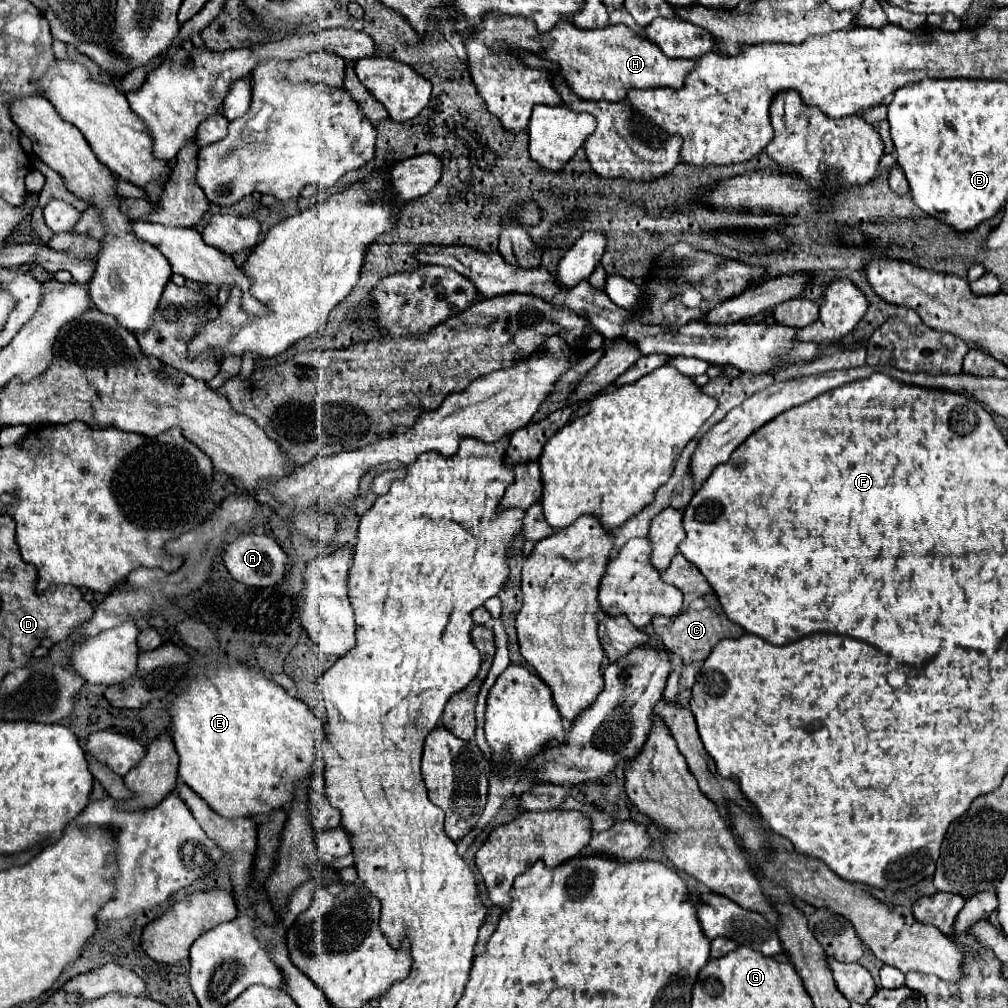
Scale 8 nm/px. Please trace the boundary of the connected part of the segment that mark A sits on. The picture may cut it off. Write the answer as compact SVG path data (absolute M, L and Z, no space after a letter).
M245 534L237 538L225 548L223 560L225 560L229 574L237 582L243 582L245 586L253 586L253 588L275 586L283 578L285 568L287 568L287 554L281 550L281 546L273 538L265 534Z

